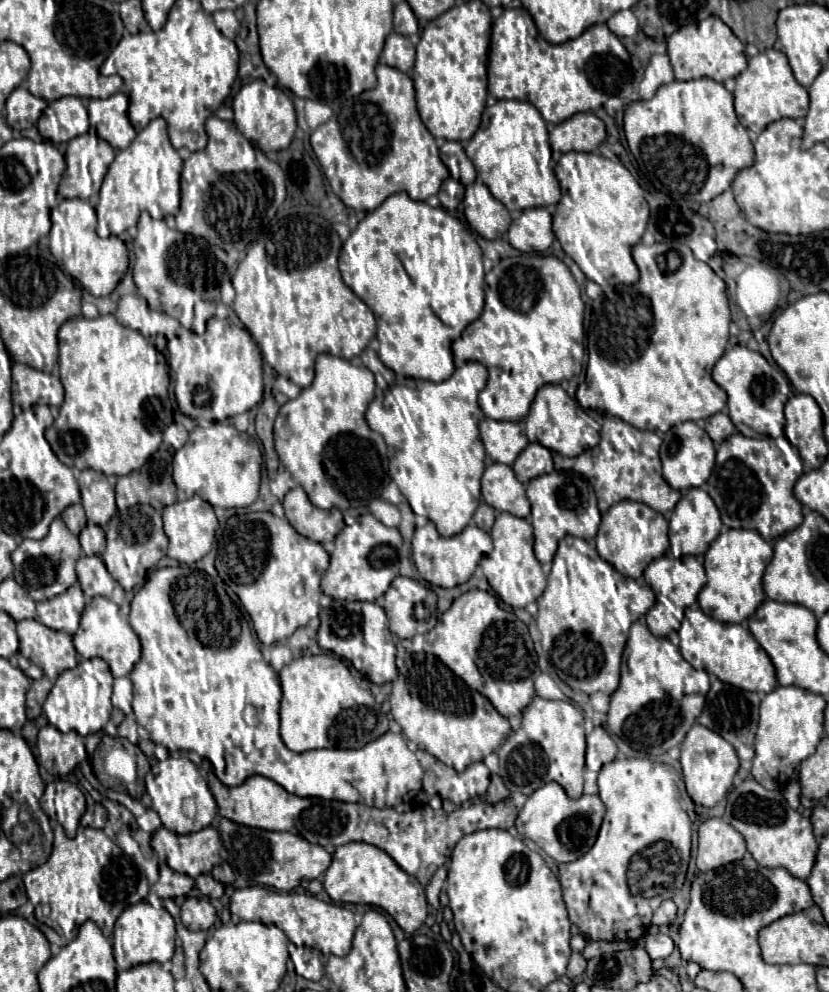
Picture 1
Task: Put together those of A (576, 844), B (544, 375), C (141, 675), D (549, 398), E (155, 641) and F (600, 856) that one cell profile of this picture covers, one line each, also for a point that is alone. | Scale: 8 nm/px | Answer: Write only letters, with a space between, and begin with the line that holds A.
A
B
C E
D
F

